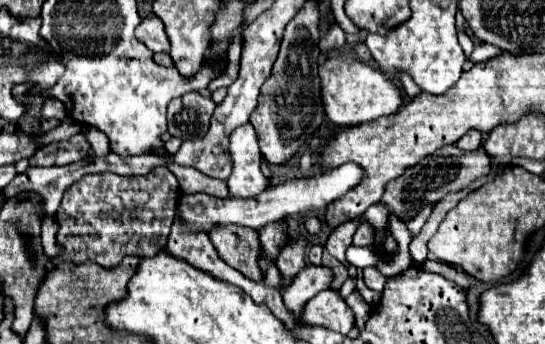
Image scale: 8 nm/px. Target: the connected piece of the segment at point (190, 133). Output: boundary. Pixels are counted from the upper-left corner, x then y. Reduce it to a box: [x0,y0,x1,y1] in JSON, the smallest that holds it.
[167,92,215,140]

